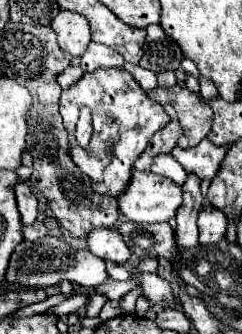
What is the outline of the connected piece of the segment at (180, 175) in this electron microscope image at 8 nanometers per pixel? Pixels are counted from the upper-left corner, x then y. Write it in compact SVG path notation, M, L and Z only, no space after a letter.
M159 155L153 165L151 165L151 171L157 173L157 175L163 175L163 177L169 177L173 183L177 185L183 185L185 179L187 179L187 173L185 169L181 169L181 165L177 165L177 161L173 161L171 155Z

